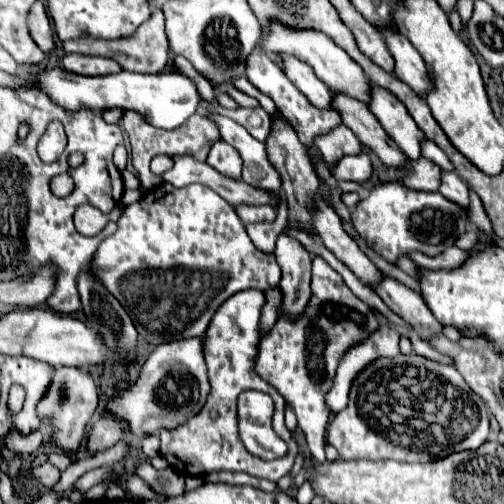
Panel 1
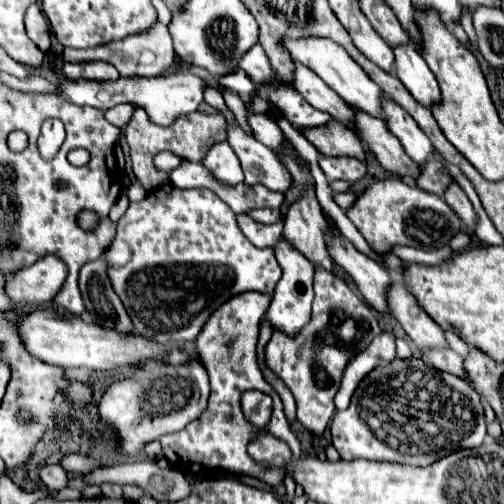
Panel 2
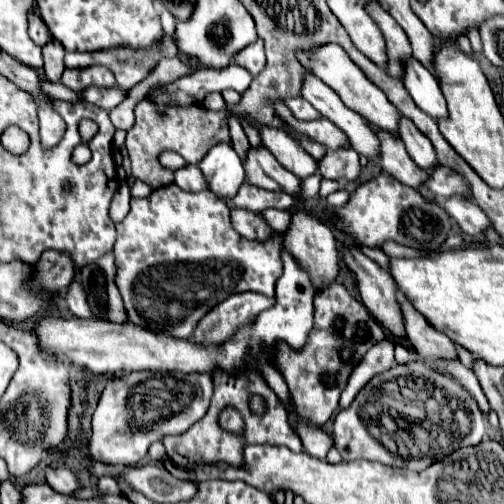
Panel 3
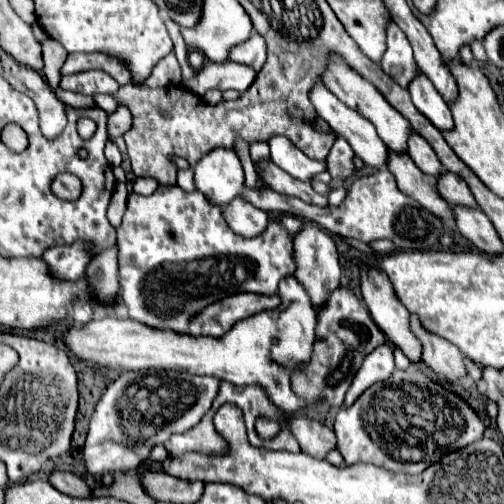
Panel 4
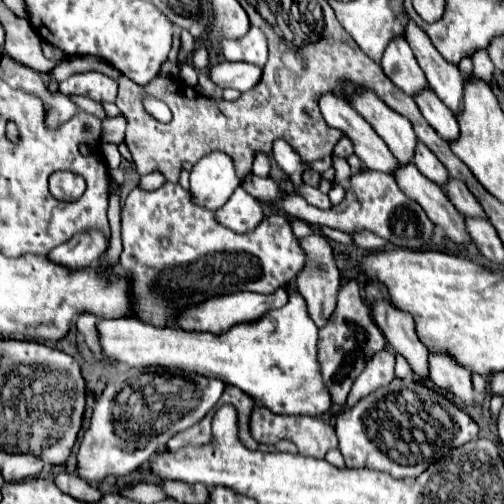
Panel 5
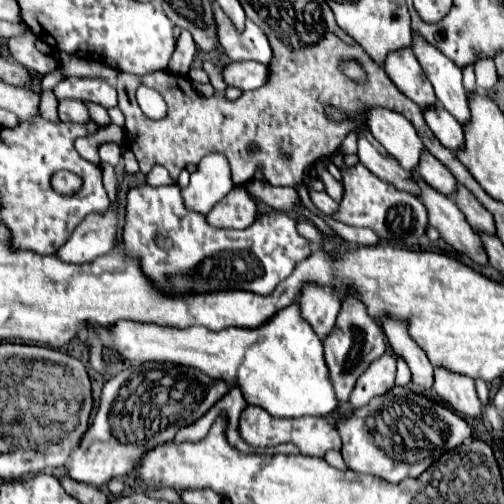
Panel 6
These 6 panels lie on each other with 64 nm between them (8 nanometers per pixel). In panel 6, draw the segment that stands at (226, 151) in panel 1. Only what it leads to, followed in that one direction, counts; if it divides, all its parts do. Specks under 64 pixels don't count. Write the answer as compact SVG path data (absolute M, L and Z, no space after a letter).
M208 154L190 176L190 184L182 188L182 200L188 210L208 214L232 188L228 160L222 154Z

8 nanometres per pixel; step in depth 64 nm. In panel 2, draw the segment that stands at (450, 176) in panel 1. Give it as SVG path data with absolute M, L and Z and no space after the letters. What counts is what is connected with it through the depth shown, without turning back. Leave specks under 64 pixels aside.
M456 182L446 190L444 200L456 212L456 216L460 216L460 220L466 224L466 228L474 230L474 226L478 224L478 216L476 216L474 208L472 208L468 196L462 192L462 188Z

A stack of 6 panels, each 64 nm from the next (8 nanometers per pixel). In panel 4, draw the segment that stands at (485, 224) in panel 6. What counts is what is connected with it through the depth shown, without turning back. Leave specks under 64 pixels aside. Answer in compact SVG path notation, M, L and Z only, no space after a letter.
M442 172L442 176L438 178L438 190L444 196L444 200L452 206L466 206L466 208L478 206L468 184L452 172Z

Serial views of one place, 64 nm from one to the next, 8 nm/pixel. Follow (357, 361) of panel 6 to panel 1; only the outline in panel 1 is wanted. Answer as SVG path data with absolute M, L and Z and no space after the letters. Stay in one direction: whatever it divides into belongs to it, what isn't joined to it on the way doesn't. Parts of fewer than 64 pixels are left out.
M316 256L312 260L312 298L304 314L294 322L278 318L272 332L260 338L256 372L264 376L264 380L272 384L294 408L298 426L306 434L308 448L320 464L326 462L324 434L330 420L330 408L326 406L324 396L328 394L328 388L332 388L336 364L340 362L340 356L352 348L352 344L360 344L360 340L366 340L372 332L376 332L376 328L376 312L352 294L336 270Z

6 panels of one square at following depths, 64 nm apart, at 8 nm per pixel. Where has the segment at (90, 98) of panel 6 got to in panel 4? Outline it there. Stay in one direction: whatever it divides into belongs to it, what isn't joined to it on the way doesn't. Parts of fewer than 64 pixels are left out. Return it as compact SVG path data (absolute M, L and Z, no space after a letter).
M88 70L88 72L64 76L62 82L60 82L60 88L72 90L72 92L78 92L78 94L86 94L86 96L116 94L118 92L116 80L102 70Z

